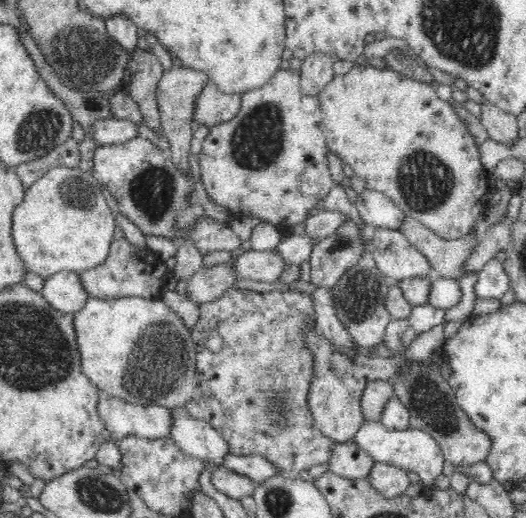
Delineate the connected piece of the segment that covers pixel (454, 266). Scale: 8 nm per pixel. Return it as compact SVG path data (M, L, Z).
M409 216L402 219L398 230L425 255L434 276L454 277L457 280L464 274L461 260L468 259L468 255L478 247L480 241L468 234L457 240L440 238L420 224L420 221Z

